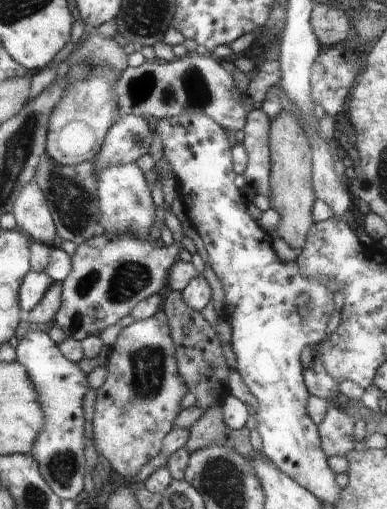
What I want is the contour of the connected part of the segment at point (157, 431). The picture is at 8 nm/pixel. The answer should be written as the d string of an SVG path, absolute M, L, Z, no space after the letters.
M164 309L147 320L137 320L124 328L113 345L108 359L109 376L98 393L95 407L94 442L98 451L111 462L113 469L127 479L135 478L146 464L164 449L164 440L174 431L175 421L183 411L183 397L190 393L178 369L172 327Z

